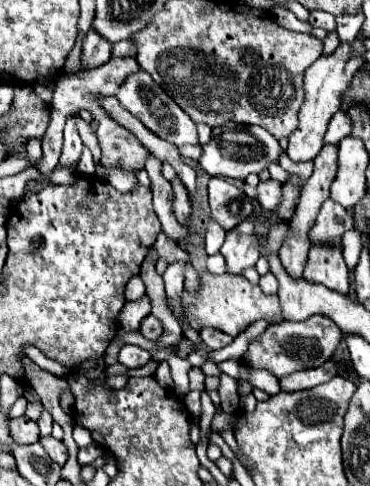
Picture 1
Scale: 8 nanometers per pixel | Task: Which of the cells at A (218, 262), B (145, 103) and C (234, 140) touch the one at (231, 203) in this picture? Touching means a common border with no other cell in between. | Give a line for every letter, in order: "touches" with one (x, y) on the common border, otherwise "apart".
A: apart
B: apart
C: touches (220, 176)

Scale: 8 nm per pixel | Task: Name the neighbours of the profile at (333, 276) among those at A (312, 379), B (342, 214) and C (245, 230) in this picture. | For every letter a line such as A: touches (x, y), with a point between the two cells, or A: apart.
A: apart
B: touches (327, 245)
C: apart

